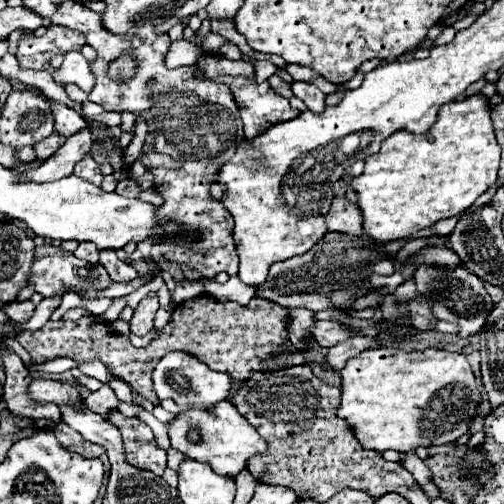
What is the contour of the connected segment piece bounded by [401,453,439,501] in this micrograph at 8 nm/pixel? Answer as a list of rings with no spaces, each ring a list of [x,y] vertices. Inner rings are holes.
[[[405,453],[405,459],[403,459],[401,465],[403,465],[411,475],[413,475],[415,483],[423,489],[423,493],[429,497],[429,501],[435,499],[435,497],[439,495],[439,489],[435,487],[433,477],[431,477],[427,465],[425,465],[425,463],[415,455],[415,453]]]

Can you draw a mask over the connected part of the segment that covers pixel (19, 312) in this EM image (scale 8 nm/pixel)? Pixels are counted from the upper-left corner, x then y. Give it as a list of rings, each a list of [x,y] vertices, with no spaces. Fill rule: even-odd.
[[[13,301],[13,303],[5,305],[3,311],[7,313],[7,317],[11,321],[15,321],[15,323],[27,323],[29,317],[33,315],[33,311],[35,311],[35,305],[31,301],[21,301],[21,303]]]

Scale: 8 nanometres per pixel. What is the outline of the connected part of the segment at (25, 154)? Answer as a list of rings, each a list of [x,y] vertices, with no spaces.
[[[33,145],[15,147],[13,151],[15,151],[15,155],[17,155],[17,159],[19,159],[21,163],[33,163],[33,161],[37,159],[37,157],[35,157],[35,147],[33,147]]]

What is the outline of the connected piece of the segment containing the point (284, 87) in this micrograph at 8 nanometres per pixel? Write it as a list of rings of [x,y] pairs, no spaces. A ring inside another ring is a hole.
[[[273,75],[273,77],[269,77],[269,83],[271,83],[271,87],[279,93],[279,95],[283,95],[283,97],[287,97],[287,99],[291,99],[293,97],[293,91],[291,91],[291,85],[289,83],[285,83],[279,75]]]

